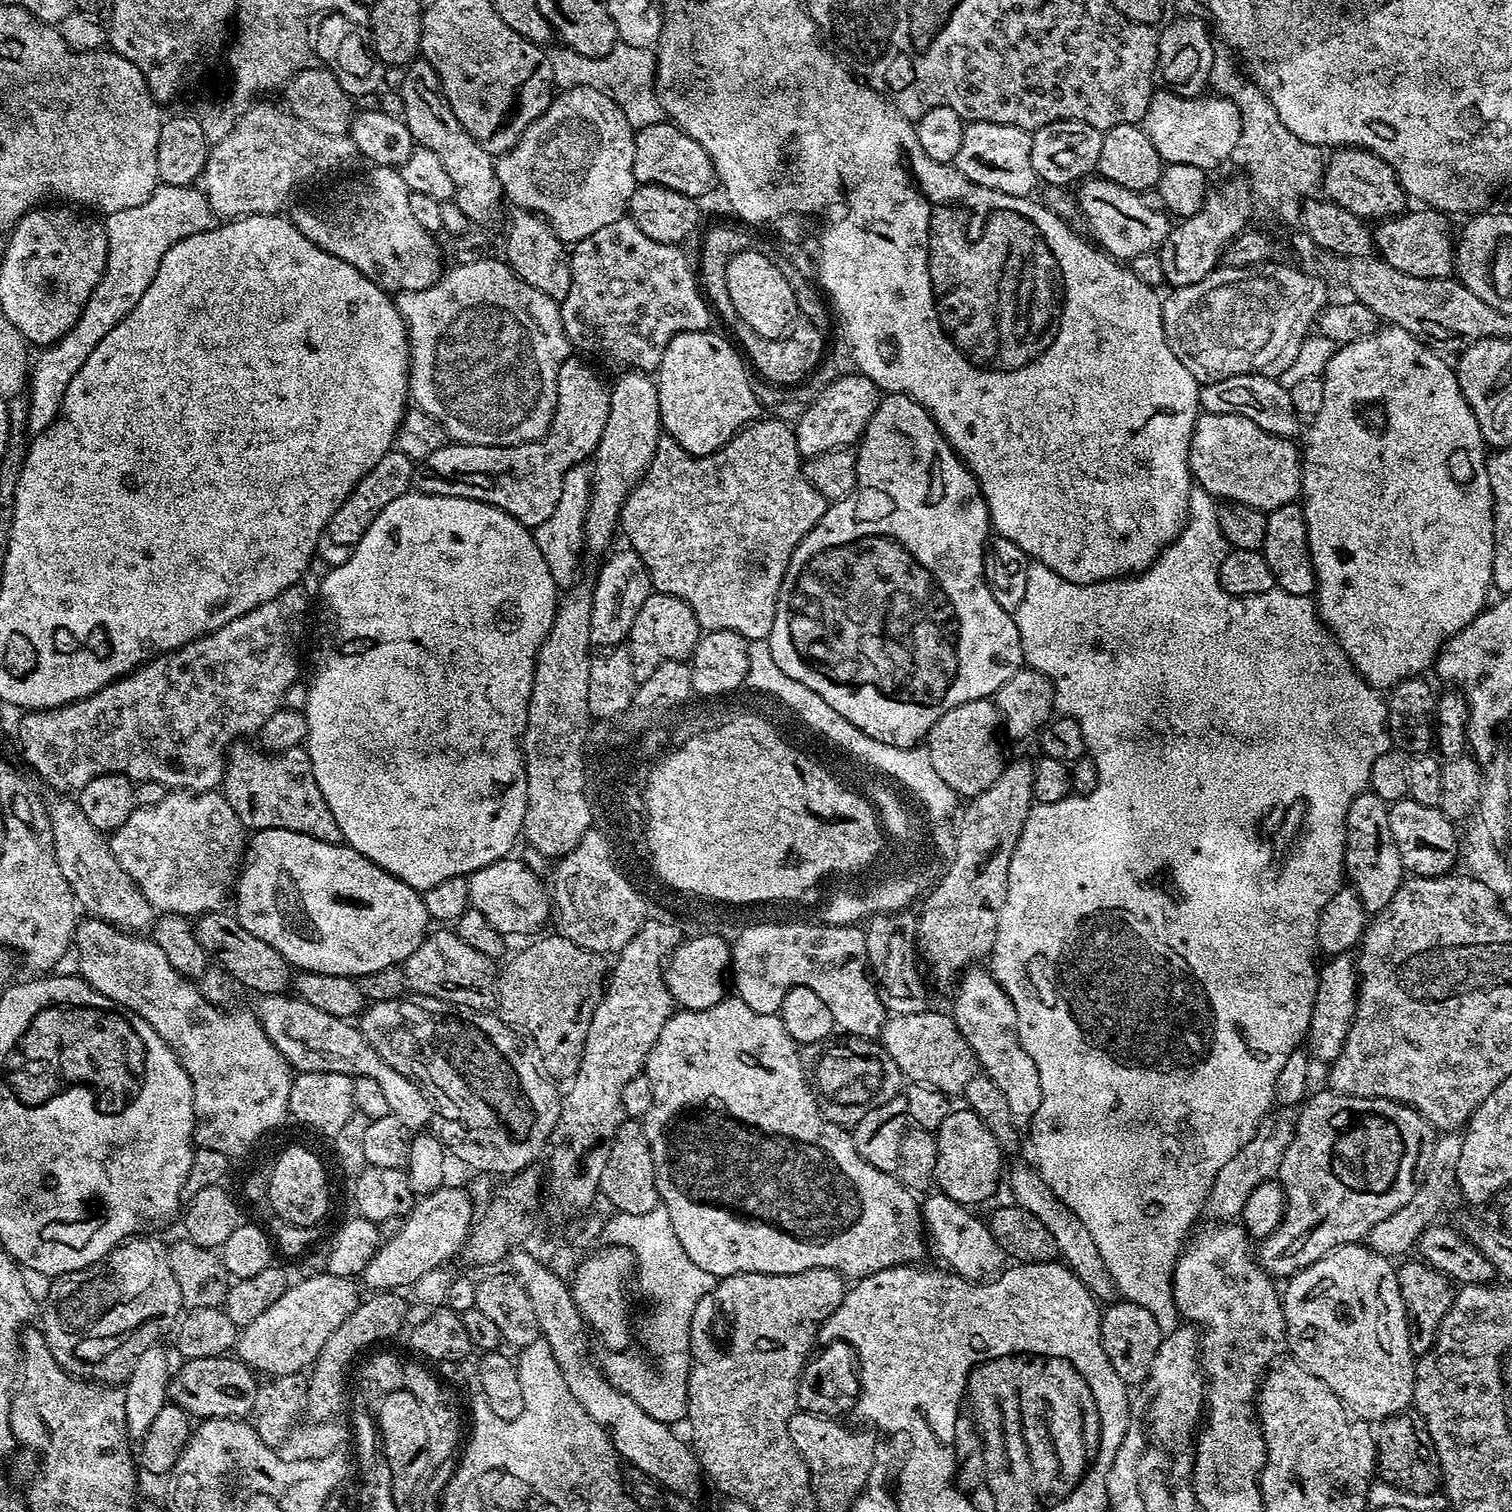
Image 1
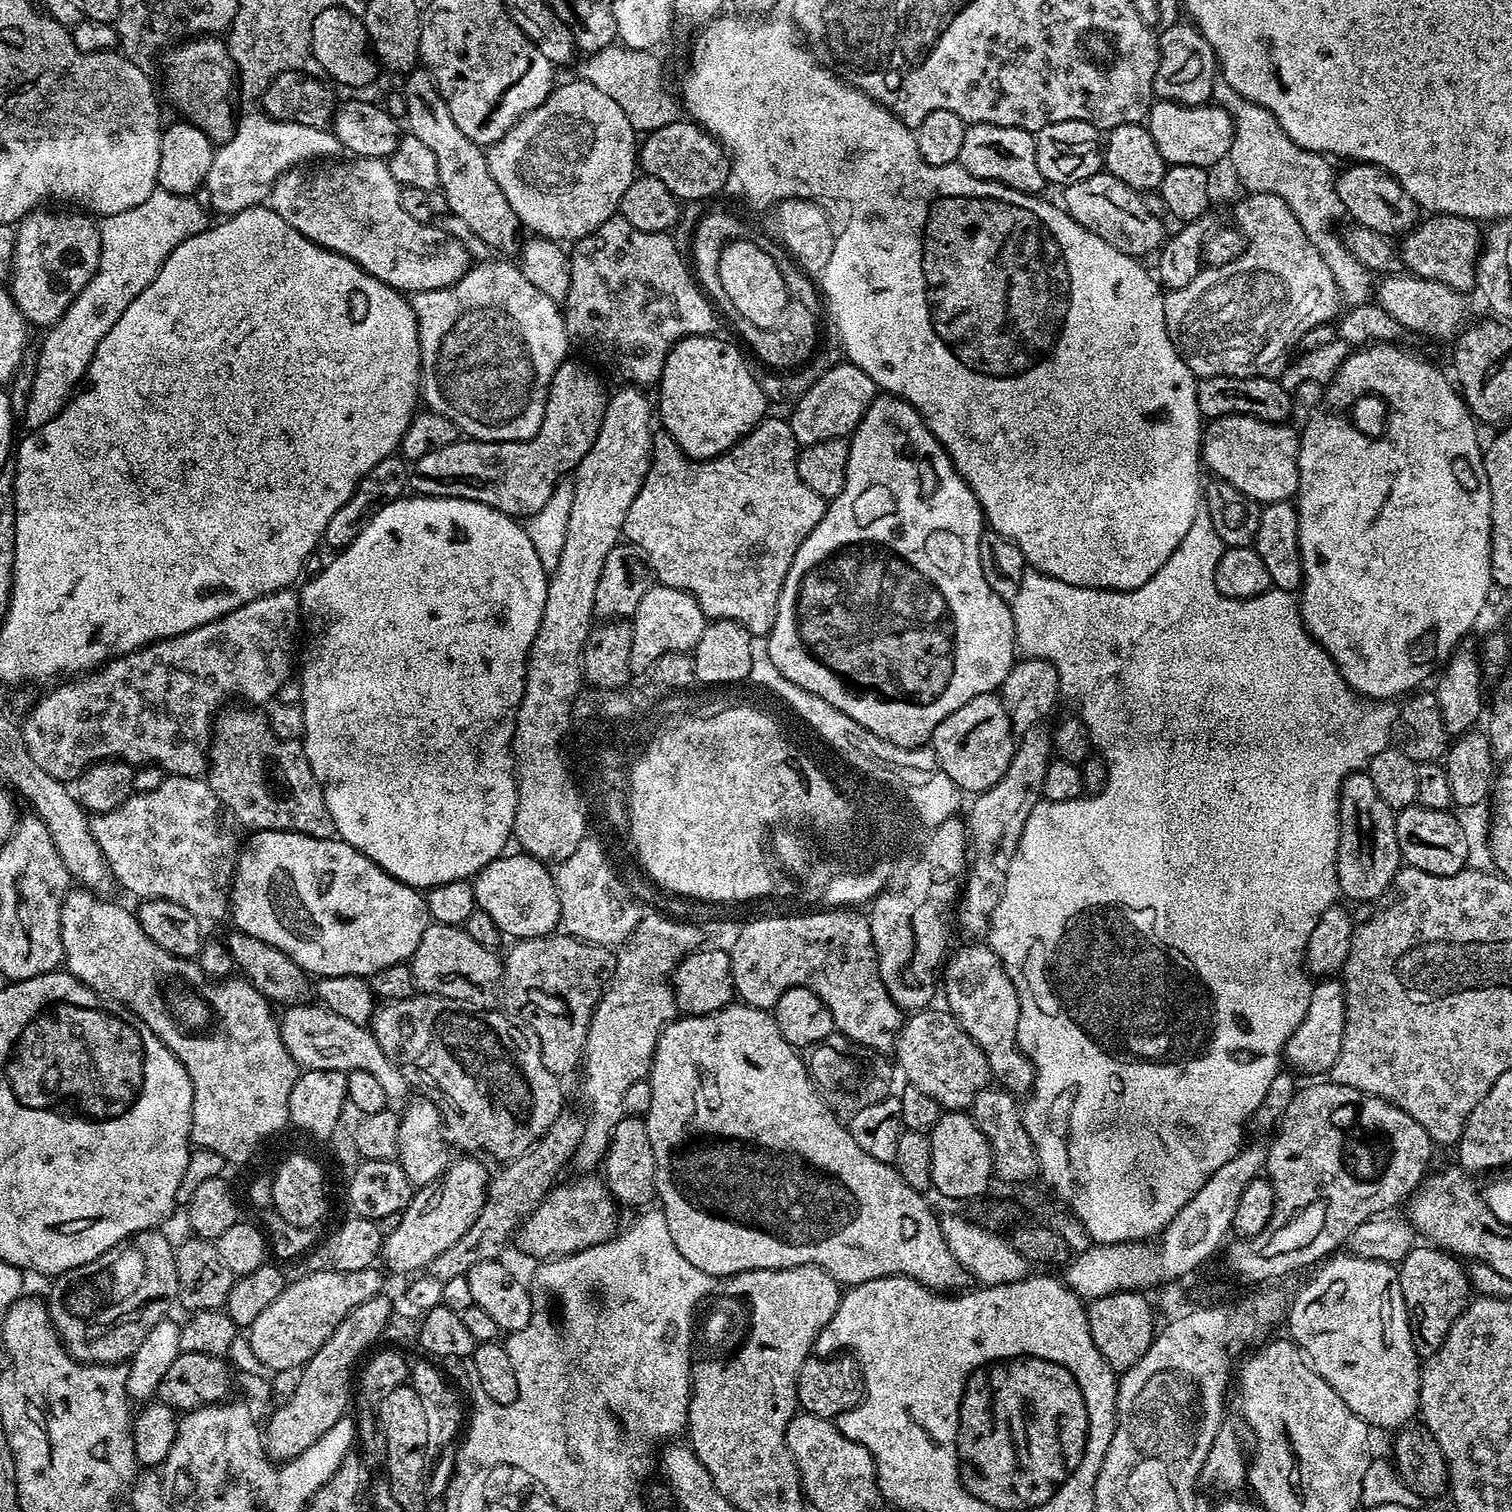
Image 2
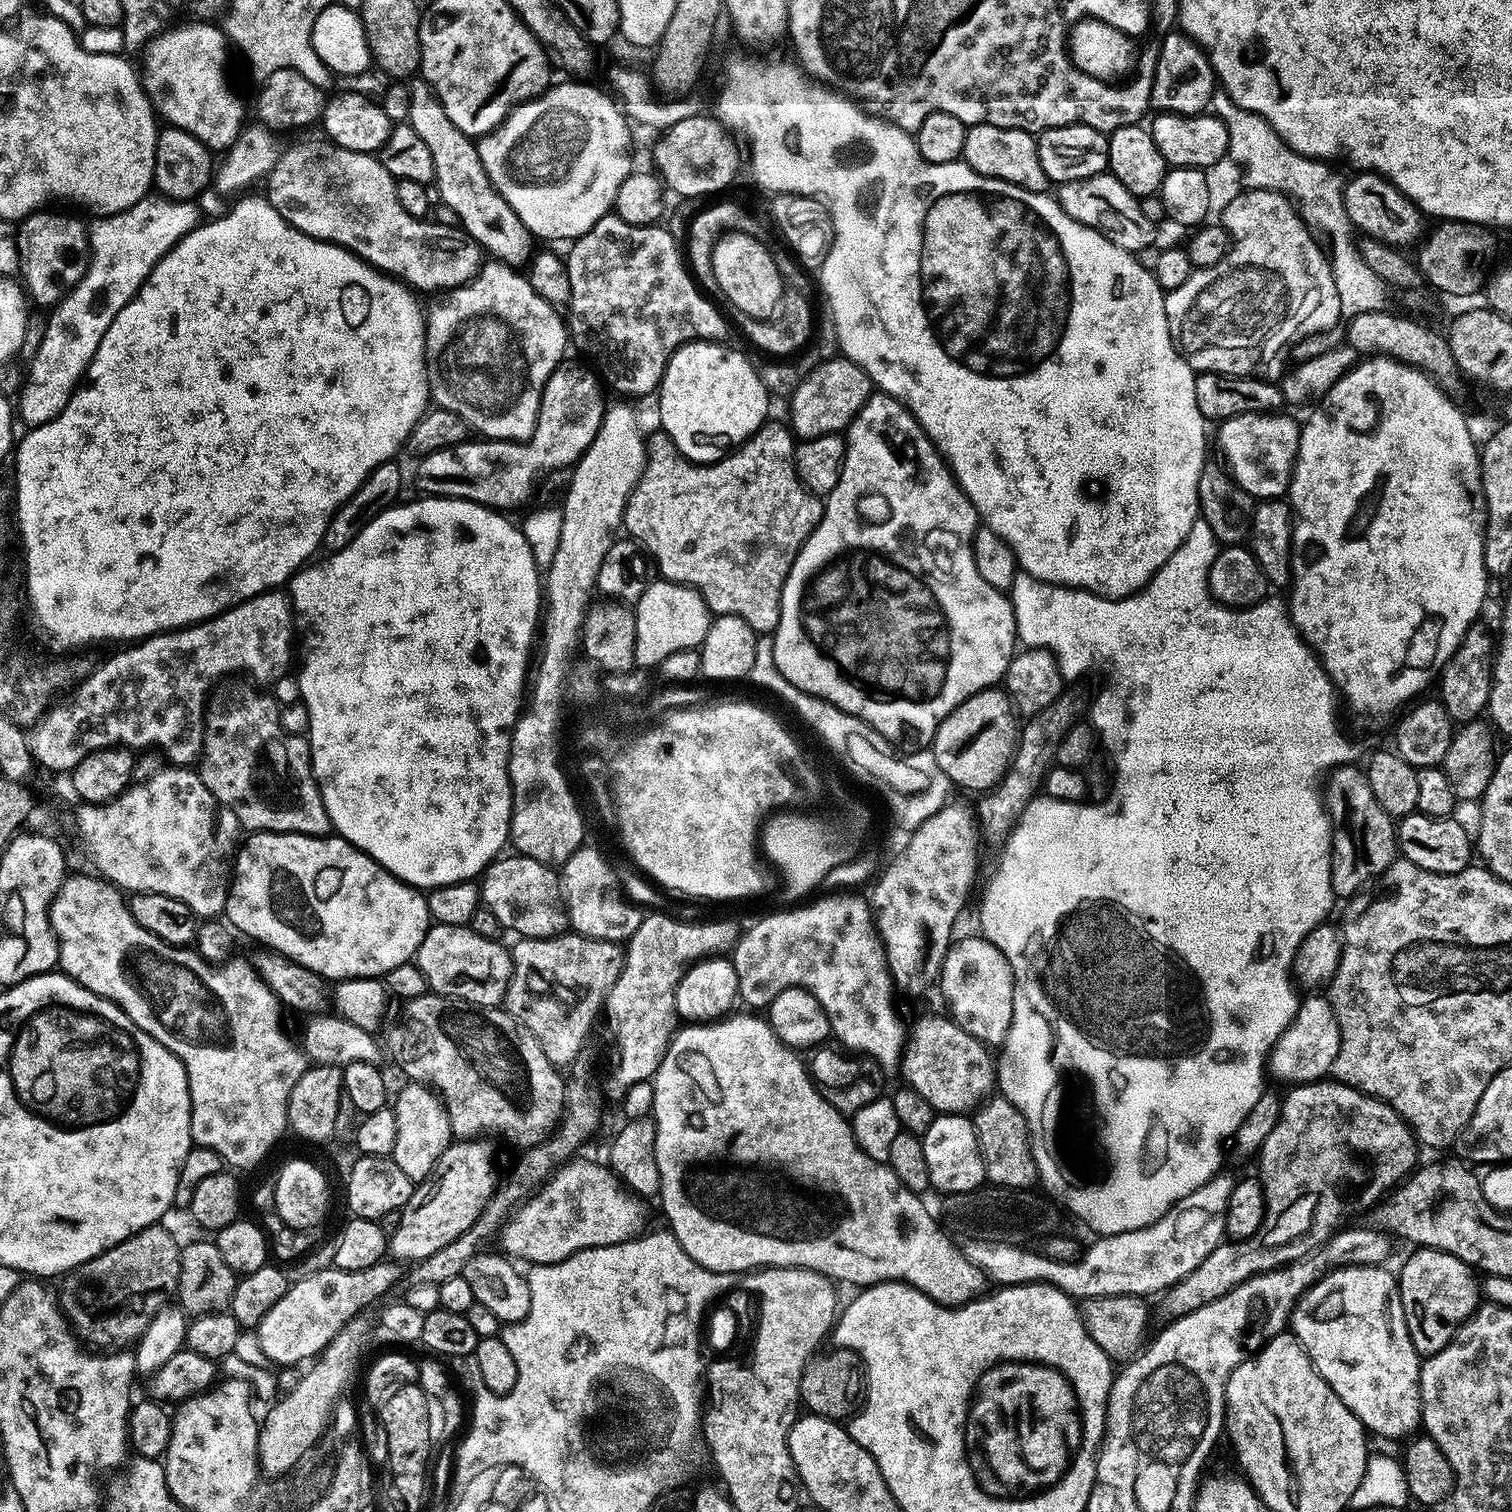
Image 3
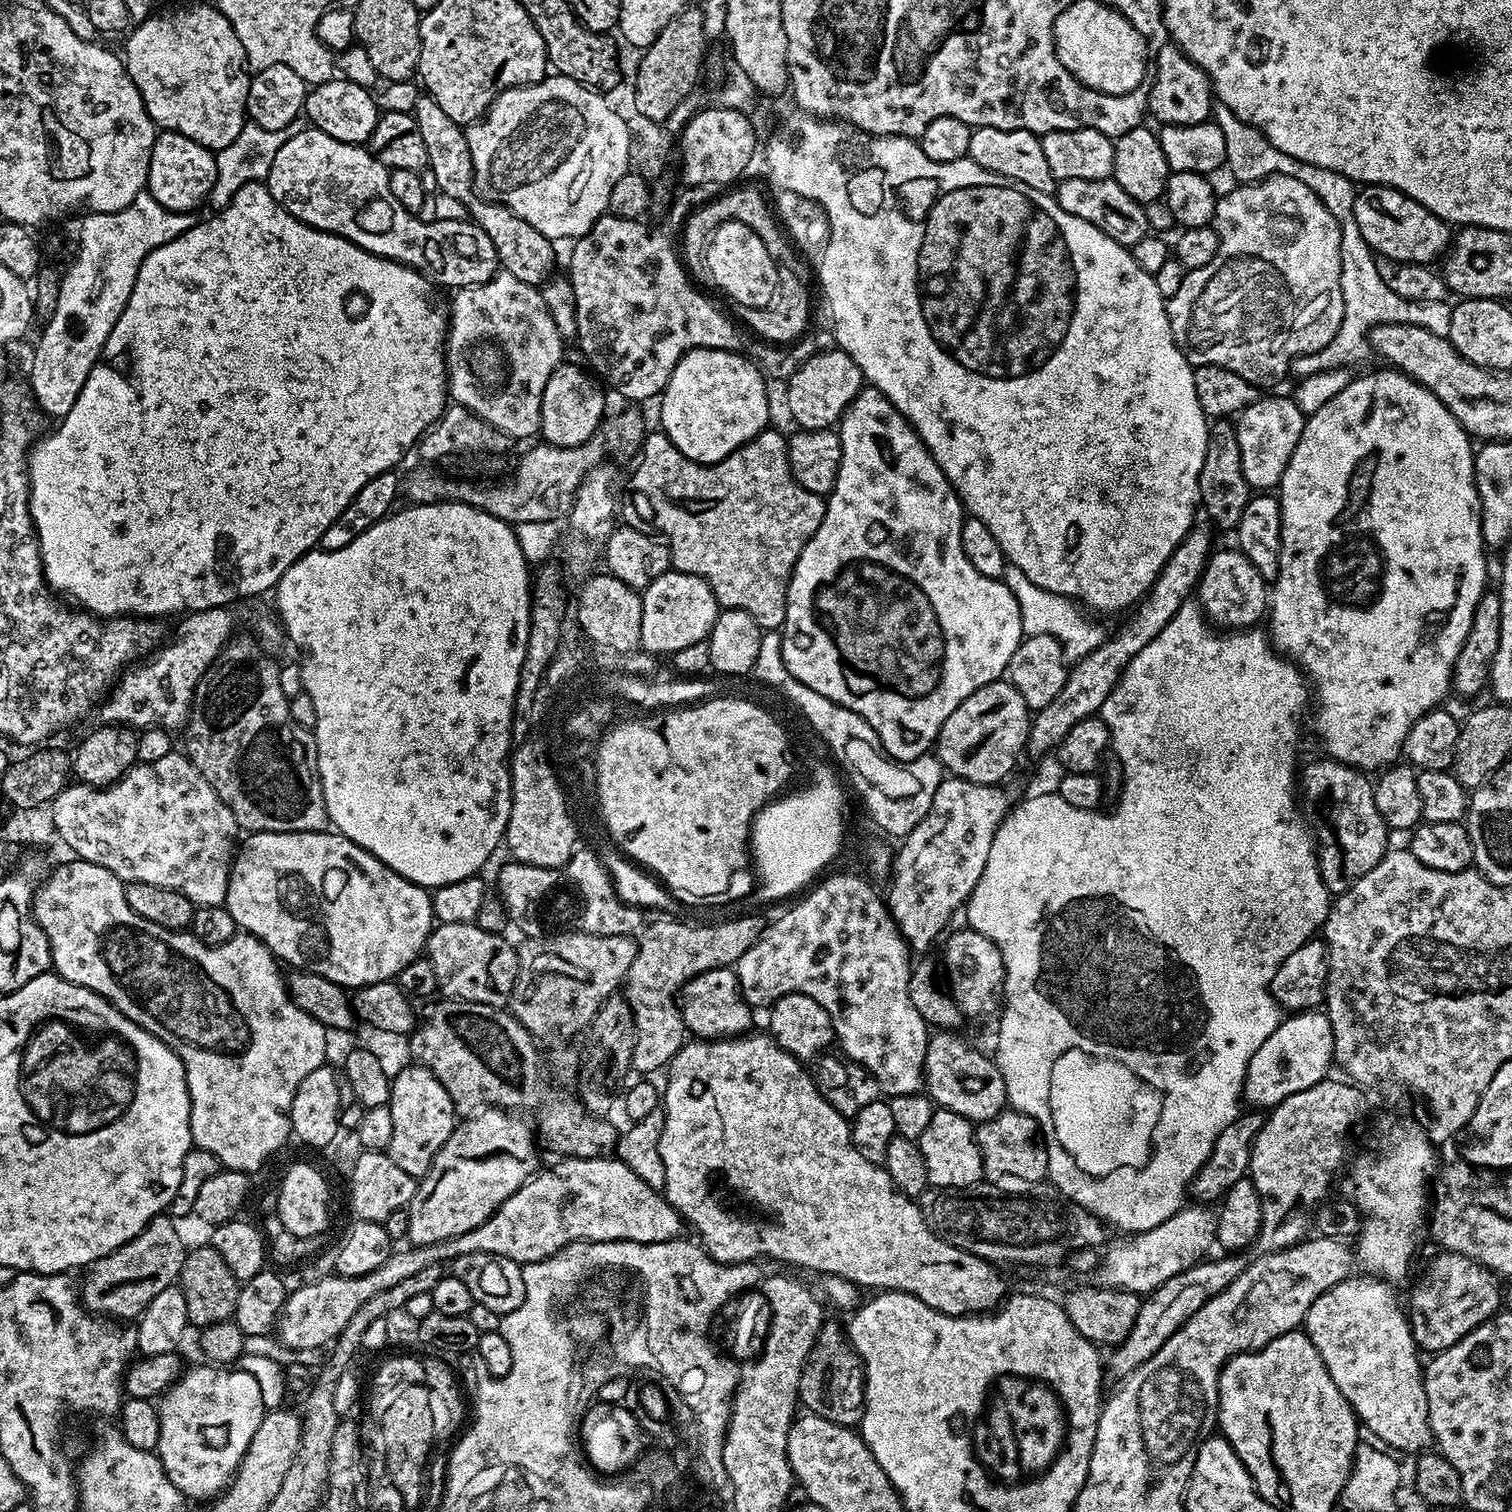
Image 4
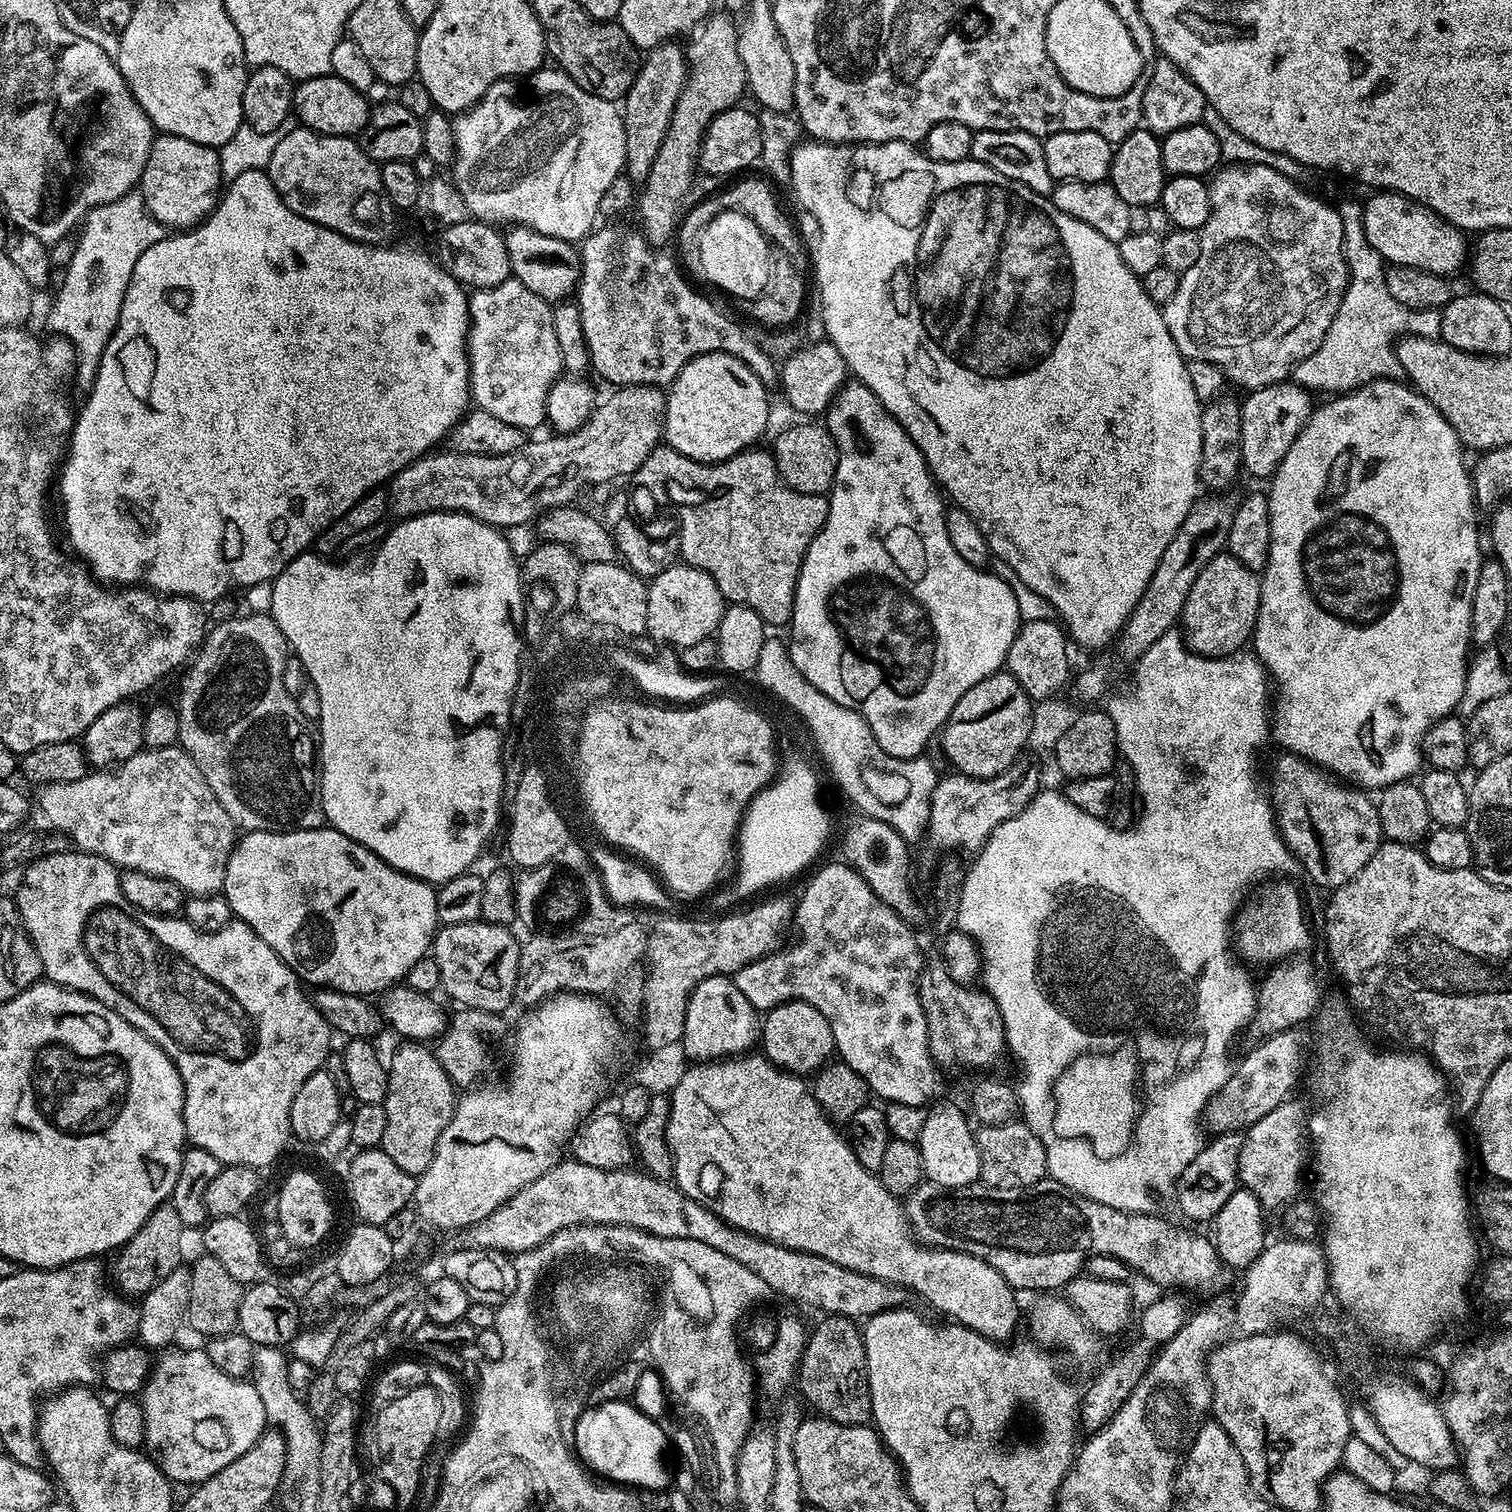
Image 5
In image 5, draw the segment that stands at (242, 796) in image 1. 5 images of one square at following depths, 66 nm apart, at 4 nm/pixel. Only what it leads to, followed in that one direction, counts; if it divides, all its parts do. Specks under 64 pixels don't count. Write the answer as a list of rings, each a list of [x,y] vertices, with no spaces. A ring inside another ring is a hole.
[[[271,615],[236,616],[233,620],[224,620],[213,632],[211,629],[205,635],[194,659],[183,669],[185,672],[180,680],[180,697],[174,701],[180,731],[179,747],[183,748],[185,754],[196,763],[196,768],[202,774],[206,786],[214,790],[214,798],[222,802],[222,810],[230,814],[233,825],[244,832],[305,832],[311,828],[321,827],[325,823],[324,807],[320,801],[318,772],[314,767],[314,736],[313,733],[312,736],[308,733],[310,724],[299,709],[297,697],[291,696],[282,682],[282,670],[286,666],[289,655],[288,641],[284,639],[282,630],[278,630]]]

